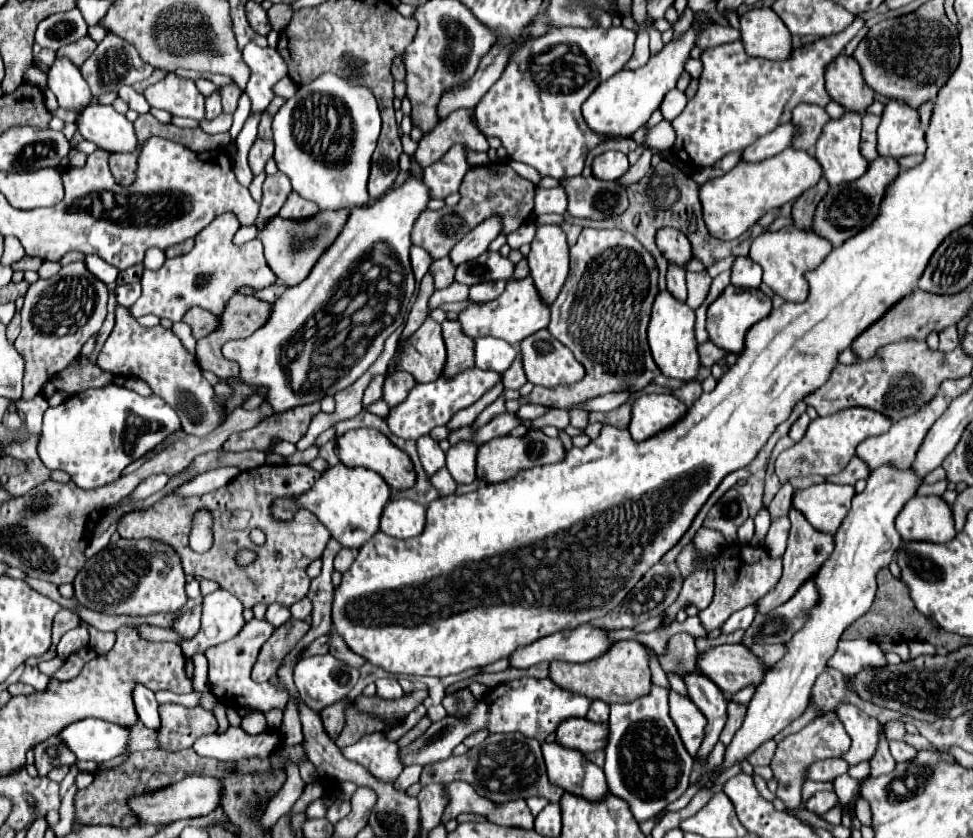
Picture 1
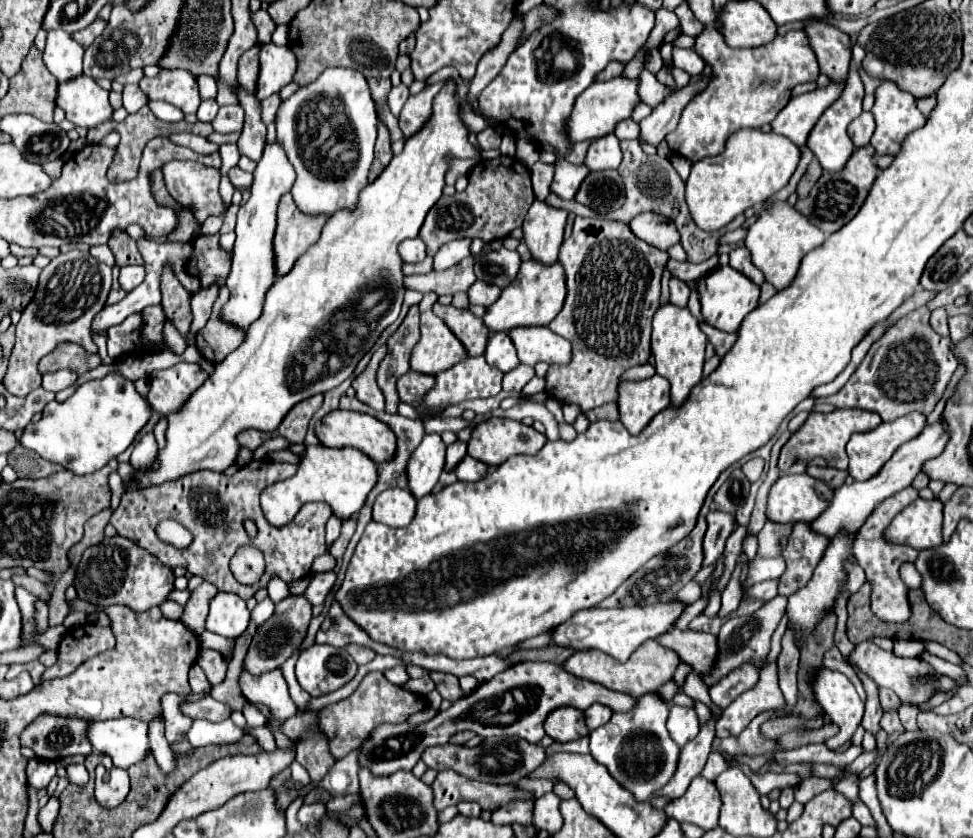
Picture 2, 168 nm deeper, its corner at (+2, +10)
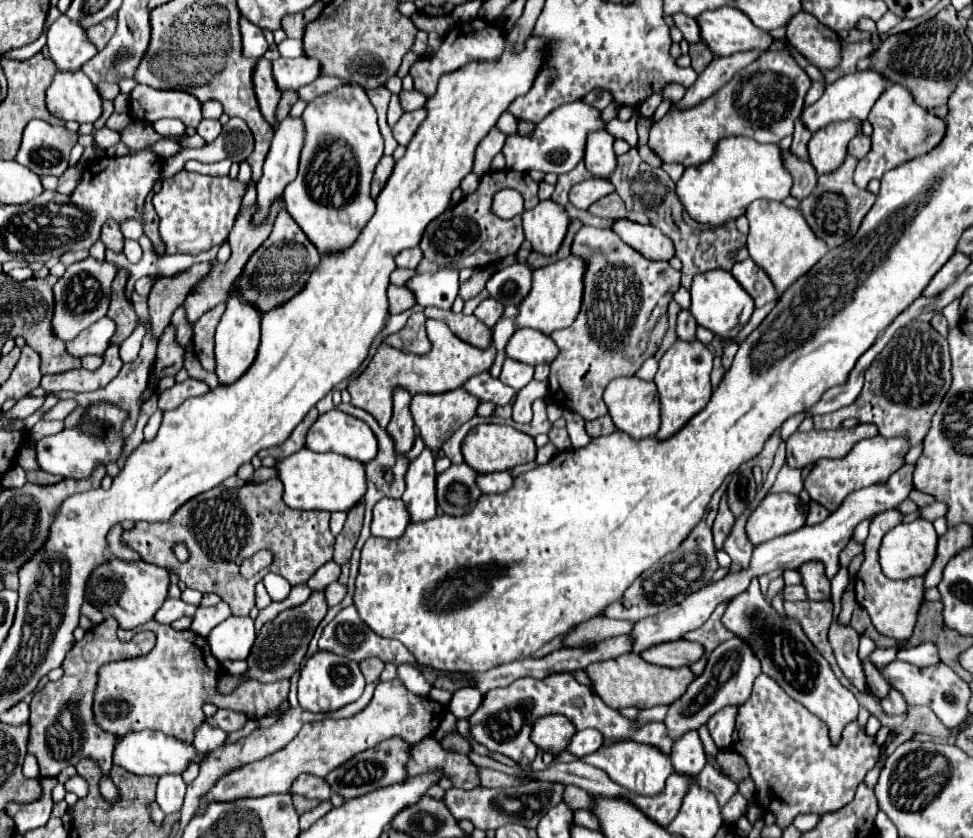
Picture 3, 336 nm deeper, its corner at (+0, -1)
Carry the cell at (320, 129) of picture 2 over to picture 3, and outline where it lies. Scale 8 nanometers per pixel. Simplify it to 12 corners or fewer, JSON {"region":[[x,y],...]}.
{"region":[[359,85],[303,113],[299,175],[285,209],[321,255],[375,213],[383,157]]}

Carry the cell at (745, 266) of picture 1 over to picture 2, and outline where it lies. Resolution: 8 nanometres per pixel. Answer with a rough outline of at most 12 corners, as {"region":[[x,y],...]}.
{"region":[[745,246],[731,250],[731,268],[751,278],[755,284],[765,282],[763,272],[751,264]]}

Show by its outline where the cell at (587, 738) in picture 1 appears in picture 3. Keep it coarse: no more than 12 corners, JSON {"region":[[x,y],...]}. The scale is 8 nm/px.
{"region":[[567,717],[537,719],[531,741],[557,755],[565,751],[575,727]]}

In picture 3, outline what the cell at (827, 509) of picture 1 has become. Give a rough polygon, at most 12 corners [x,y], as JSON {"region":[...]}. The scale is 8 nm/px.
{"region":[[769,493],[749,515],[753,545],[805,525],[805,505]]}

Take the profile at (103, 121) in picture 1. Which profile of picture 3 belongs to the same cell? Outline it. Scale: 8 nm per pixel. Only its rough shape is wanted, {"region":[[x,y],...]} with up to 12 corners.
{"region":[[83,71],[57,73],[47,109],[95,123],[101,97]]}

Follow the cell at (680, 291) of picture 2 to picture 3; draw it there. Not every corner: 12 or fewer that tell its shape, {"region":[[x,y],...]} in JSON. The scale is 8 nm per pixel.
{"region":[[689,311],[677,317],[677,335],[683,341],[695,341],[697,323]]}

